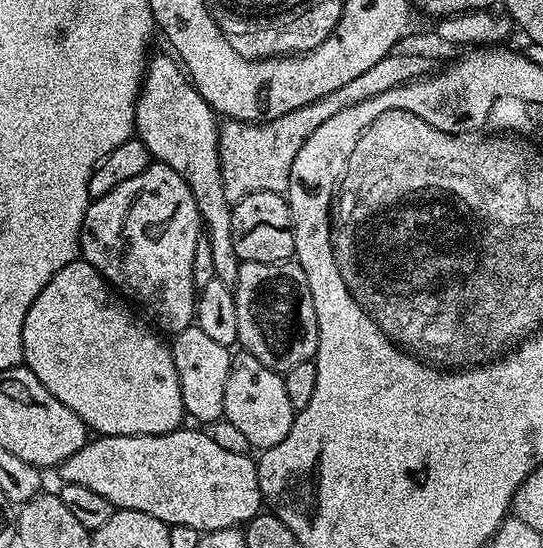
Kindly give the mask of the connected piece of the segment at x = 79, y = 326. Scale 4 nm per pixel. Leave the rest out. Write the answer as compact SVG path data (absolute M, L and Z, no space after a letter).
M77 259L61 267L61 271L45 283L41 295L33 299L25 315L23 365L41 379L45 391L49 391L53 399L61 399L61 403L65 403L65 407L96 434L132 437L172 433L180 428L184 412L181 383L177 379L171 346L166 340L162 341L164 338L142 316L131 314L130 304L122 303L127 304L88 261Z

